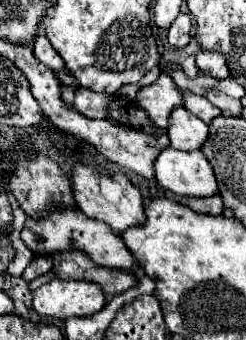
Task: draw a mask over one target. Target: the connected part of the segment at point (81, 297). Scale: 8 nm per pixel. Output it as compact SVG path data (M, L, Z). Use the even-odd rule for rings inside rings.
M50 280L48 284L34 290L32 308L40 316L68 320L74 316L92 316L100 312L106 304L106 298L100 286L90 282L64 282L64 280Z

